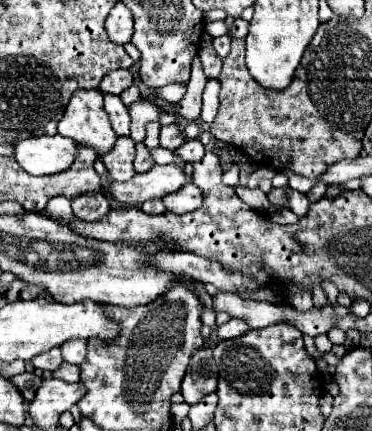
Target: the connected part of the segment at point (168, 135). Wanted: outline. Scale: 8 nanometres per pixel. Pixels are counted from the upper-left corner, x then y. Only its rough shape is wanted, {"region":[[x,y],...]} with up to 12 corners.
{"region":[[179,125],[161,127],[161,147],[175,151],[185,143]]}

